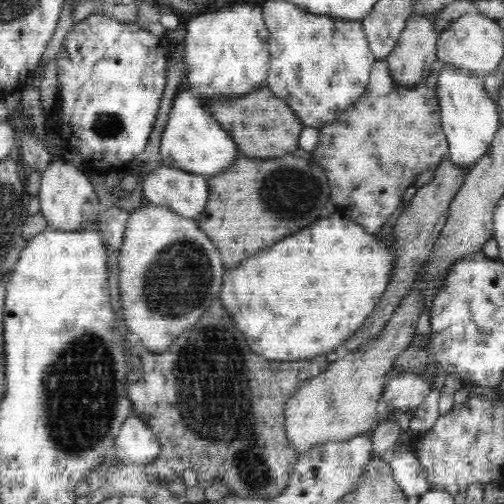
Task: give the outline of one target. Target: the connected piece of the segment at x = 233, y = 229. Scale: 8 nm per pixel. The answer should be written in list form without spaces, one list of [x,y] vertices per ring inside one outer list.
[[[298,147],[282,158],[238,158],[226,174],[208,177],[208,206],[194,220],[220,248],[226,268],[238,266],[238,260],[254,256],[280,238],[310,226],[316,218],[326,214],[330,187],[325,171],[320,168],[311,151]]]

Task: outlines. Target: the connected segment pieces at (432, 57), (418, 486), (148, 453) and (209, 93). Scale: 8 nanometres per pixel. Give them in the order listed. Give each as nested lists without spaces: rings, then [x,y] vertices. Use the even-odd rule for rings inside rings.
[[[414,15],[407,20],[404,30],[399,36],[394,50],[385,58],[387,68],[390,69],[394,84],[404,89],[413,88],[433,74],[437,62],[437,40],[434,22],[430,17]]]
[[[409,444],[395,447],[388,457],[388,463],[393,470],[393,479],[407,496],[419,497],[431,488],[422,465],[418,462],[418,455],[410,450]]]
[[[136,415],[126,418],[115,440],[117,458],[125,464],[146,464],[160,452],[155,432]]]
[[[242,4],[242,6],[230,6],[230,8],[220,7],[216,10],[203,12],[192,17],[186,28],[186,58],[184,58],[184,67],[186,75],[184,80],[188,80],[190,90],[196,96],[204,96],[206,102],[202,100],[200,104],[205,108],[211,105],[212,101],[222,98],[234,98],[252,93],[253,90],[266,86],[268,70],[270,68],[269,40],[271,34],[266,26],[261,4]]]

